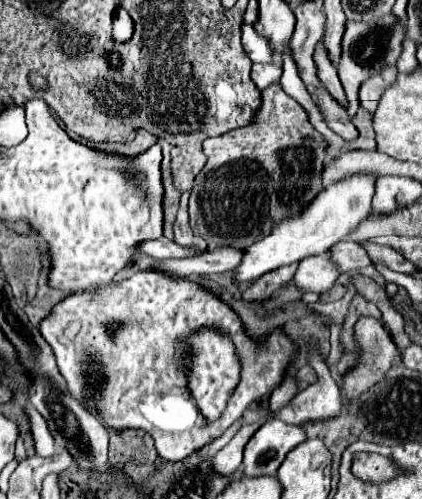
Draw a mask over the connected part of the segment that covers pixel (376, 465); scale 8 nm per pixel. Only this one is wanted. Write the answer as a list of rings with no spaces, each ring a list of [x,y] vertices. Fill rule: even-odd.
[[[372,453],[356,455],[356,463],[352,469],[356,471],[356,475],[360,475],[360,479],[376,481],[376,483],[384,479],[392,479],[392,475],[396,473],[396,465],[390,459]]]

